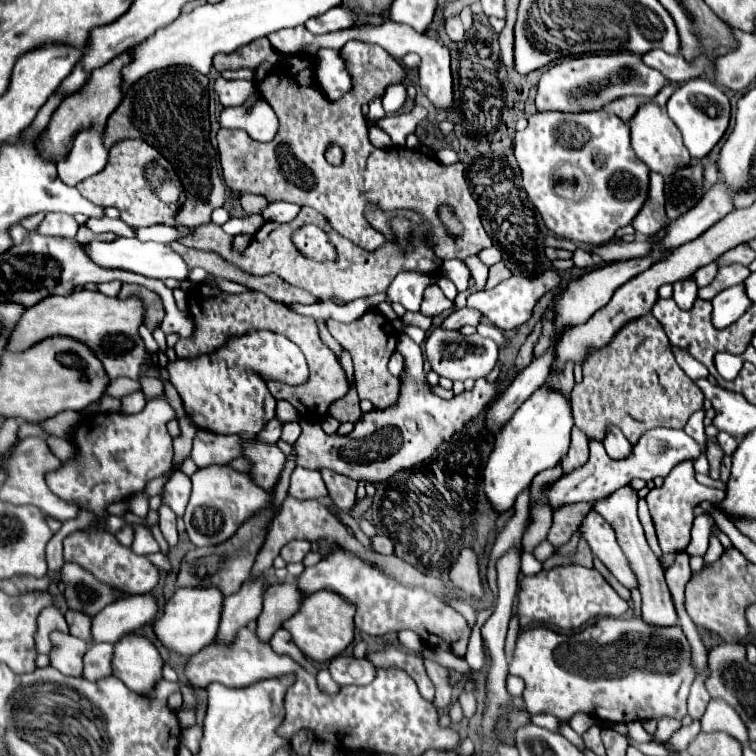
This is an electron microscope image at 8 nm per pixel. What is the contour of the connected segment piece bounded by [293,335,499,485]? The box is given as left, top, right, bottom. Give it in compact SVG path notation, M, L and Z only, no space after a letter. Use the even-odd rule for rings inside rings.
M401 335L397 341L397 351L405 359L401 379L401 391L395 405L387 409L373 409L361 417L361 421L355 423L355 429L347 435L327 435L321 429L321 423L301 419L301 437L293 445L295 449L295 461L299 467L321 471L331 469L345 477L351 477L353 481L365 481L379 485L387 479L391 479L401 469L411 469L423 461L427 461L441 443L449 441L455 433L459 433L469 421L479 417L479 413L487 407L489 401L497 395L499 381L487 381L477 379L475 387L471 391L465 391L461 395L455 395L453 399L445 401L437 397L423 371L423 353L417 343L411 341L411 337Z

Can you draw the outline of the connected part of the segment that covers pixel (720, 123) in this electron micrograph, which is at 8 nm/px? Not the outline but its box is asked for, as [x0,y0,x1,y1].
[667,79,729,159]

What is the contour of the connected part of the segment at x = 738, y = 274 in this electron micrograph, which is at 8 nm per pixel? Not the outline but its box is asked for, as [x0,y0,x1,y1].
[699,265,751,299]

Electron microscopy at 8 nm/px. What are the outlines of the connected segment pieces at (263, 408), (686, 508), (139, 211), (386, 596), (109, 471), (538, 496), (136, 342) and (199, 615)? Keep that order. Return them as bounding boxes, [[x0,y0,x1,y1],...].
[[167,331,308,493],[645,461,725,555],[77,139,186,228],[295,549,471,657],[47,399,173,515],[523,463,563,553],[5,291,149,379],[153,589,223,657]]

